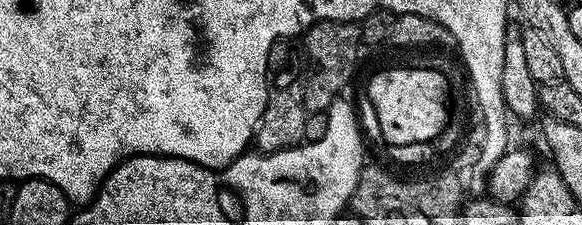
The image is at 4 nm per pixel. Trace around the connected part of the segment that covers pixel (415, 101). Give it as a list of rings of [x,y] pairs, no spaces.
[[[384,67],[380,71],[367,84],[367,100],[375,111],[383,144],[434,141],[448,120],[449,89],[446,77],[433,69]]]

